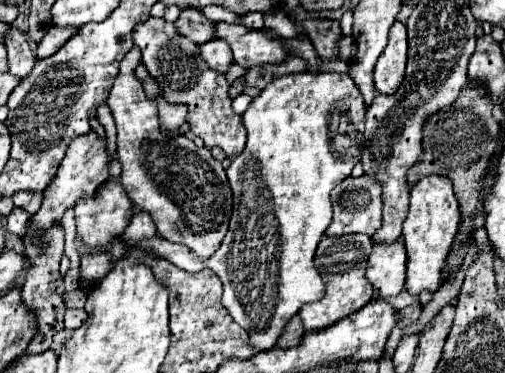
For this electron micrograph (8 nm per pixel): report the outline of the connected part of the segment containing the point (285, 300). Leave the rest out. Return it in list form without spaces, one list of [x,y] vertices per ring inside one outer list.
[[[298,72],[274,78],[256,98],[252,98],[248,110],[242,114],[242,122],[248,130],[248,142],[226,168],[228,182],[234,194],[234,210],[230,216],[230,228],[220,248],[207,260],[197,257],[186,246],[166,242],[156,236],[142,246],[158,252],[178,268],[196,273],[204,268],[214,270],[224,282],[224,306],[232,318],[246,328],[256,352],[270,350],[284,324],[306,302],[316,302],[324,296],[324,284],[314,268],[314,252],[322,240],[326,228],[332,222],[330,192],[336,184],[350,176],[354,164],[362,156],[364,146],[364,98],[350,82],[348,74],[338,72]]]

